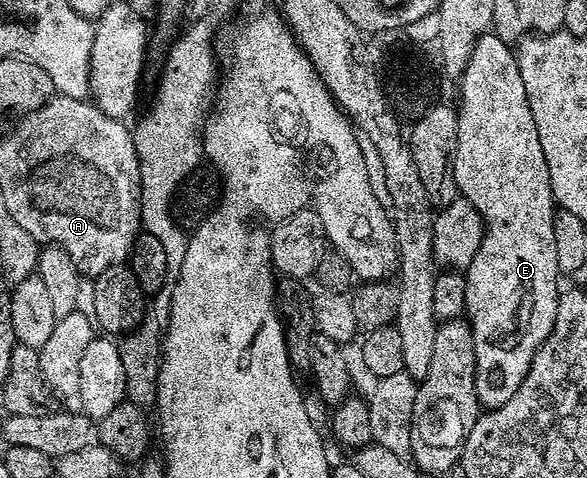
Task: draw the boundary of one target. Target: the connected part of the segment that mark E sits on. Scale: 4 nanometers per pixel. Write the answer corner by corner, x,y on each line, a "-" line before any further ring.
493,32
483,34
478,39
476,48
464,68
460,85
462,85
462,103
457,103
456,106
458,111
458,143
454,157
454,175
456,176
459,195
467,198
472,204
472,208
476,208
476,212
480,212
482,223
486,226
480,244
480,252
476,252
472,264
464,272
466,276
465,313
468,315
474,351
476,352
476,396
483,407
493,408
508,404
508,400
512,400
512,396
516,396
516,388
520,388
524,376
528,376
528,368
532,364
540,344
544,344
544,340
552,332
552,324
556,324
556,308
560,293
560,287
558,287
560,273
557,266
556,232
554,231
556,203
548,176
548,164
544,160
544,151
540,149
540,135
536,132
536,120
532,118
532,108
528,106
524,92
524,76
520,76
518,59
511,43
505,42

